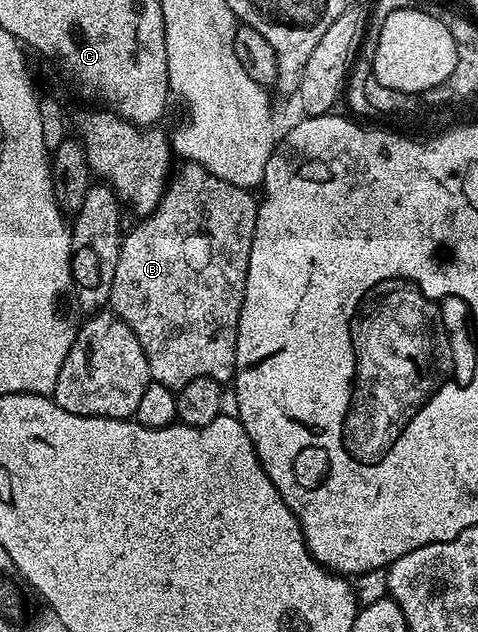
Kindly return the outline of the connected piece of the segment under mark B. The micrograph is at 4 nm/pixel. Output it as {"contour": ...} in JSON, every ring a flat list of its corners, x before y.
{"contour":[[189,161,173,172,172,182,162,194,162,200,149,215,139,218,134,228,127,230,122,236,120,257,116,261,116,273,112,281,109,310,118,315,136,333,140,345,144,349,144,357,148,357,148,369,153,382,171,389,188,385,188,381,196,381,200,377,209,377,212,381,226,385,234,378,236,365,236,337,238,336,238,318,244,305,246,278,248,277,248,261,252,253,252,237,256,233,256,217,258,216,259,196,251,188,240,185,228,185,228,181,220,181,212,173,208,173,199,163]]}

